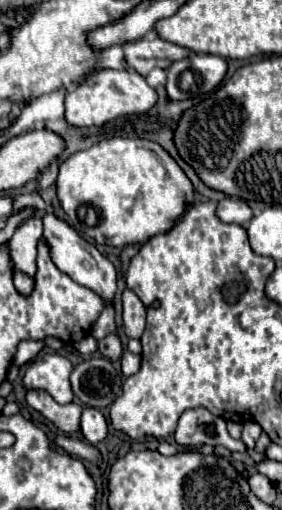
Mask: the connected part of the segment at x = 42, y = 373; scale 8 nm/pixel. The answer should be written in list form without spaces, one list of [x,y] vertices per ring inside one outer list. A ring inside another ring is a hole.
[[[61,353],[39,355],[25,373],[23,385],[29,389],[45,389],[57,403],[71,403],[73,389],[69,383],[71,361]]]

